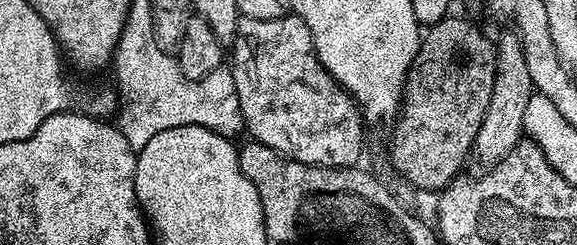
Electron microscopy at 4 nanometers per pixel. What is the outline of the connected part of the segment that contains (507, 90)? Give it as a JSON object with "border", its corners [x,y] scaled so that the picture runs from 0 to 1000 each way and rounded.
{"border":[[[880,127],[872,155],[863,155],[858,208],[858,339],[854,404],[847,404],[847,441],[841,449],[841,486],[834,486],[834,535],[827,535],[823,592],[816,608],[816,641],[830,682],[860,673],[889,600],[899,588],[908,555],[910,437],[920,384],[927,376],[927,343],[917,306],[917,273],[910,265],[910,208],[903,192],[898,147]]]}

